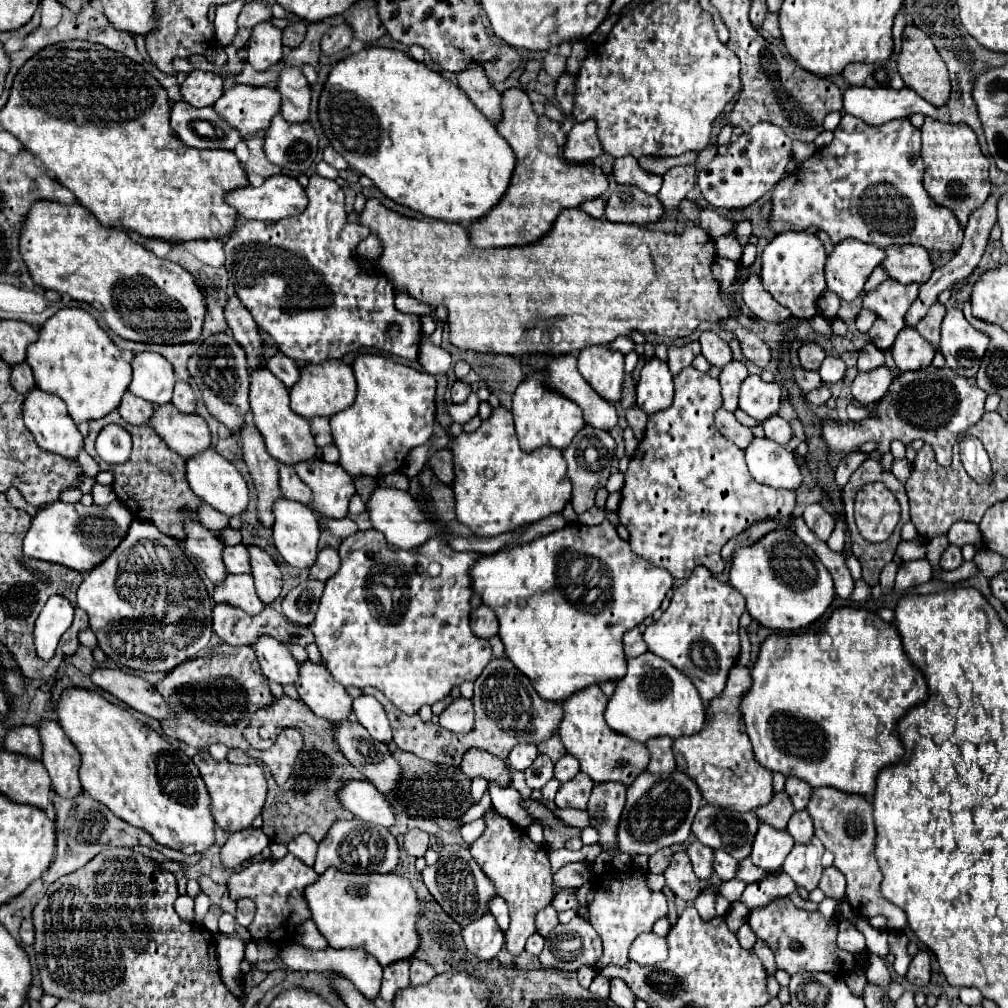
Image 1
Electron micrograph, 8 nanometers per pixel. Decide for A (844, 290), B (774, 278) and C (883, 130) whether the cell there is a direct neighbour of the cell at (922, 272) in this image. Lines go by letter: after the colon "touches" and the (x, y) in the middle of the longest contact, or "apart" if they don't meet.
A: touches (884, 258)
B: apart
C: touches (908, 244)

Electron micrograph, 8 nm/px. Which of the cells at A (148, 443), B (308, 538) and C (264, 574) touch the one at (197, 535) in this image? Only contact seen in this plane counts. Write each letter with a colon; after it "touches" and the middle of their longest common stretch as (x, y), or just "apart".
A: touches (184, 522)
B: apart
C: apart

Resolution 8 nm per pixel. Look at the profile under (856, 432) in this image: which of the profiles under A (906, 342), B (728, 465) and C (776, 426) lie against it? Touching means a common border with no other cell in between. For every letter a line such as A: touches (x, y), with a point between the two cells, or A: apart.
A: touches (917, 369)
B: apart
C: apart

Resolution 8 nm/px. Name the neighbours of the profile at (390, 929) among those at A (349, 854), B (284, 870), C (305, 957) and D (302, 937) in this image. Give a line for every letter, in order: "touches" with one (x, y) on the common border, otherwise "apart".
A: touches (355, 873)
B: touches (307, 899)
C: touches (363, 950)
D: touches (320, 932)

